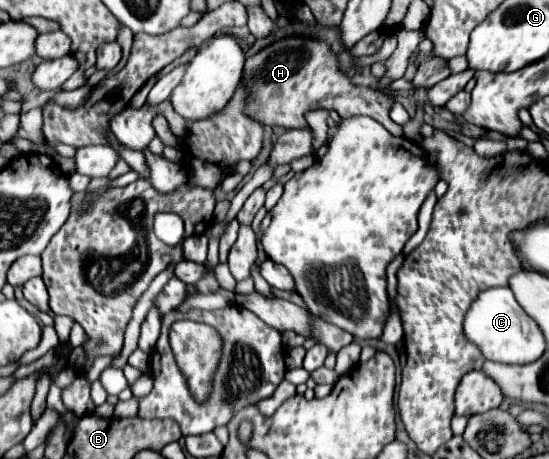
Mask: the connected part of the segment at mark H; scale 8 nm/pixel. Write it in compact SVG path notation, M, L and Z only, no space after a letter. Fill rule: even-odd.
M284 38L264 48L262 52L250 56L244 64L242 84L250 88L250 100L246 112L268 126L284 126L284 128L306 128L304 114L316 108L332 108L342 118L348 116L370 116L380 122L394 136L402 136L402 130L390 118L390 108L396 102L394 96L356 86L348 80L348 76L338 68L336 54L320 40L306 38Z

